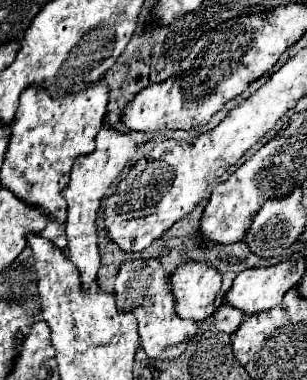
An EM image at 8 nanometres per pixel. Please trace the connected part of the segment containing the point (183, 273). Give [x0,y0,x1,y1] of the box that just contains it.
[171,263,221,321]

